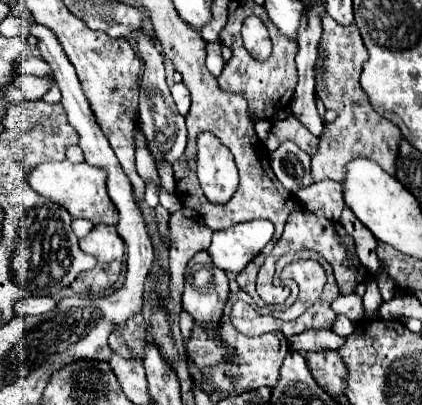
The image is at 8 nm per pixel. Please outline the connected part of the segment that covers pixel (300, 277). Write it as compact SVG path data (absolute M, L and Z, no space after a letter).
M300 259L284 269L284 277L292 277L300 287L300 293L289 309L275 312L274 315L284 321L291 321L298 318L320 297L320 291L324 287L324 271L316 261Z

